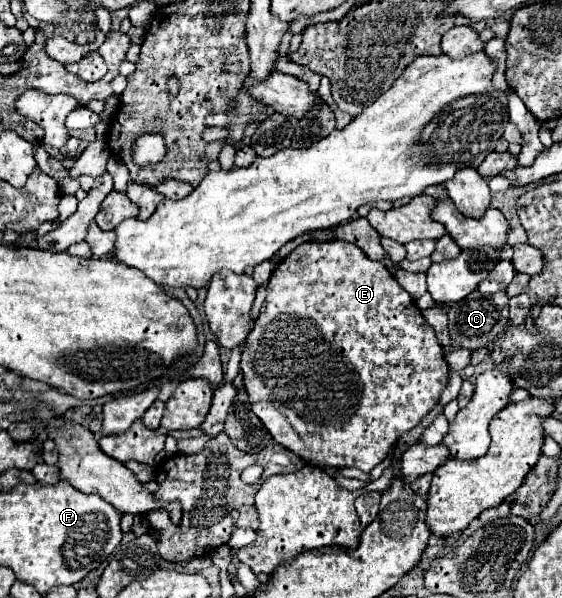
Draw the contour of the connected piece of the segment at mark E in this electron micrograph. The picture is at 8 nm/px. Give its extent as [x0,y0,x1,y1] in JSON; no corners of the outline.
[240,239,448,473]

